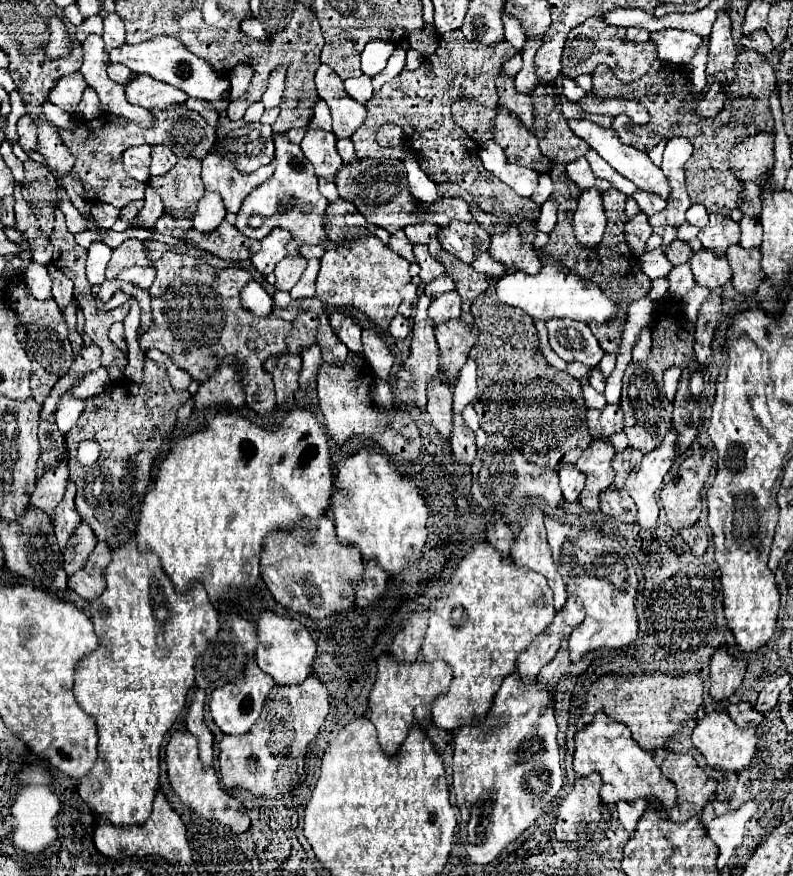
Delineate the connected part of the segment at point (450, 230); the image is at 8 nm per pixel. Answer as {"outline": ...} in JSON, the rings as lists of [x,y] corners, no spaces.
{"outline":[[[455,221],[443,227],[439,233],[441,247],[465,263],[473,263],[473,259],[477,259],[479,253],[487,251],[489,241],[491,241],[489,233],[485,233],[485,229],[475,221],[473,223]]]}

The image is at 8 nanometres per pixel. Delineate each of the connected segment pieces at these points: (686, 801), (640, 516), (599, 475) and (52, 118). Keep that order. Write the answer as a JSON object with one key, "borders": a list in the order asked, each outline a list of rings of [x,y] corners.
{"borders":[[[[667,751],[661,771],[677,787],[677,803],[671,809],[671,819],[675,823],[683,823],[693,815],[699,815],[703,805],[717,791],[717,783],[703,773],[691,753]]],[[[669,431],[659,445],[649,455],[643,455],[643,461],[629,473],[625,489],[637,505],[637,523],[643,529],[653,531],[657,527],[659,503],[657,491],[663,485],[663,479],[669,467],[675,461],[675,431]]],[[[593,439],[591,445],[581,453],[577,467],[585,473],[585,489],[579,495],[579,503],[585,511],[597,513],[599,511],[599,493],[613,483],[613,469],[611,459],[615,451],[609,439]]],[[[45,101],[45,105],[41,107],[41,113],[45,115],[45,119],[59,127],[59,129],[73,129],[75,127],[75,117],[63,109],[59,109],[57,105],[53,105],[51,101]]]]}

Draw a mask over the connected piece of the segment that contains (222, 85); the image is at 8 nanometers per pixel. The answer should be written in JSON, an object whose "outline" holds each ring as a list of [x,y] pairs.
{"outline":[[[161,35],[161,37],[153,37],[149,41],[143,41],[139,45],[121,45],[111,51],[111,63],[123,63],[135,73],[149,73],[151,77],[155,77],[159,81],[179,87],[189,97],[211,101],[217,107],[217,111],[225,111],[229,105],[227,97],[223,95],[229,89],[229,79],[217,75],[205,61],[201,61],[197,55],[187,51],[181,45],[181,41],[177,41],[173,37]]]}

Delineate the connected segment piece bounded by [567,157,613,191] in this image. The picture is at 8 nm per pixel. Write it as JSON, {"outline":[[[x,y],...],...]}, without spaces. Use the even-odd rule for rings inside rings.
{"outline":[[[579,157],[571,163],[567,163],[567,177],[571,181],[575,181],[581,189],[589,189],[589,187],[601,187],[601,191],[607,191],[611,189],[613,185],[609,181],[603,181],[603,179],[597,179],[591,169],[589,169],[589,163],[585,157]]]}

